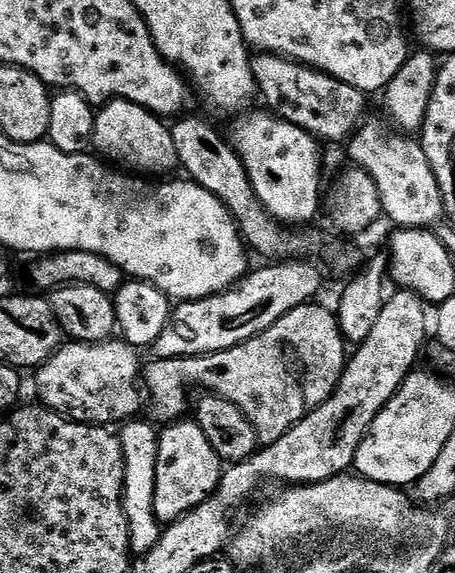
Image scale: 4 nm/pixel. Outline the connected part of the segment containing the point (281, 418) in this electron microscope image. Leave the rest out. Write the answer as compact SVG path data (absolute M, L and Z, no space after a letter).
M305 304L286 312L286 316L282 316L282 320L274 323L269 330L229 350L205 354L202 358L156 358L149 366L147 363L142 382L150 406L152 402L151 417L160 424L171 424L183 419L184 409L188 406L188 389L200 385L205 386L205 391L215 392L239 406L242 413L251 420L256 435L265 443L277 442L286 436L290 428L294 428L333 394L350 357L344 333L340 330L339 317L333 311L331 314L326 307L316 305Z

